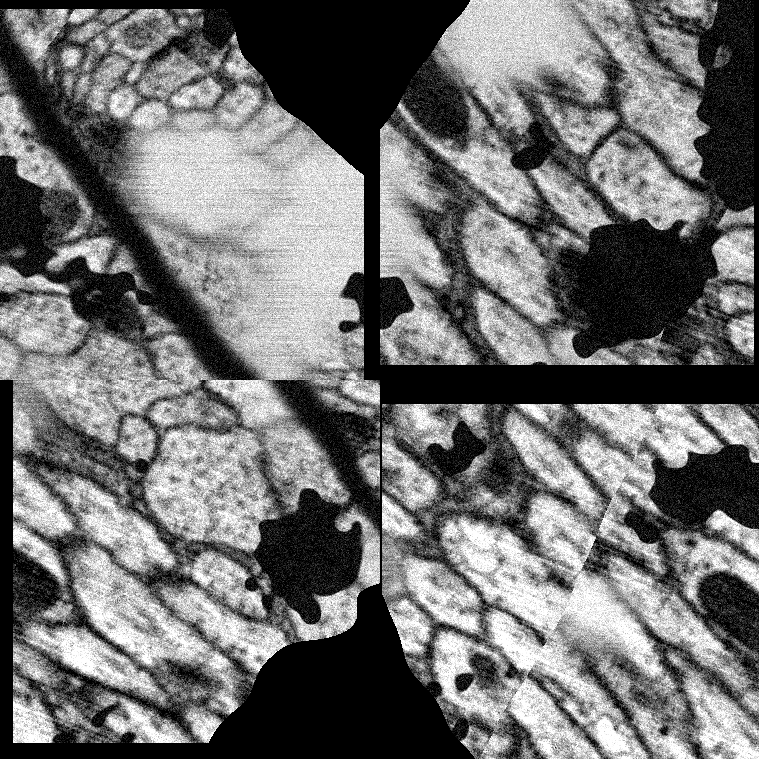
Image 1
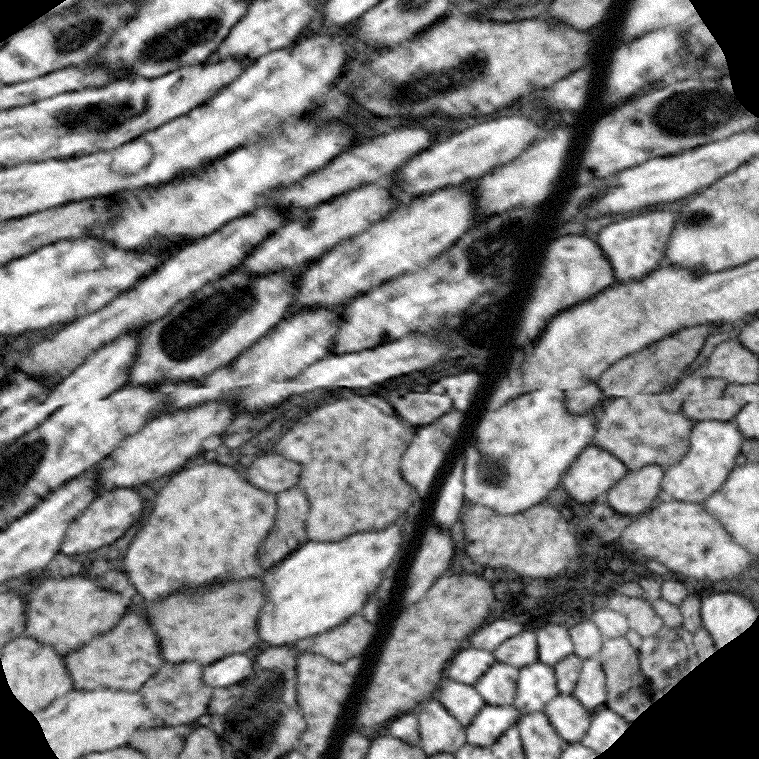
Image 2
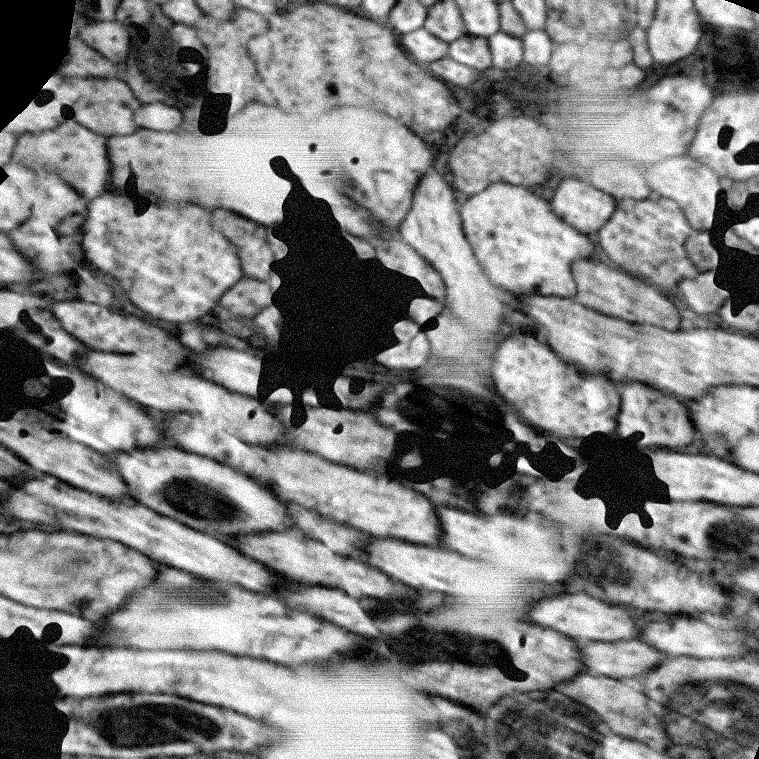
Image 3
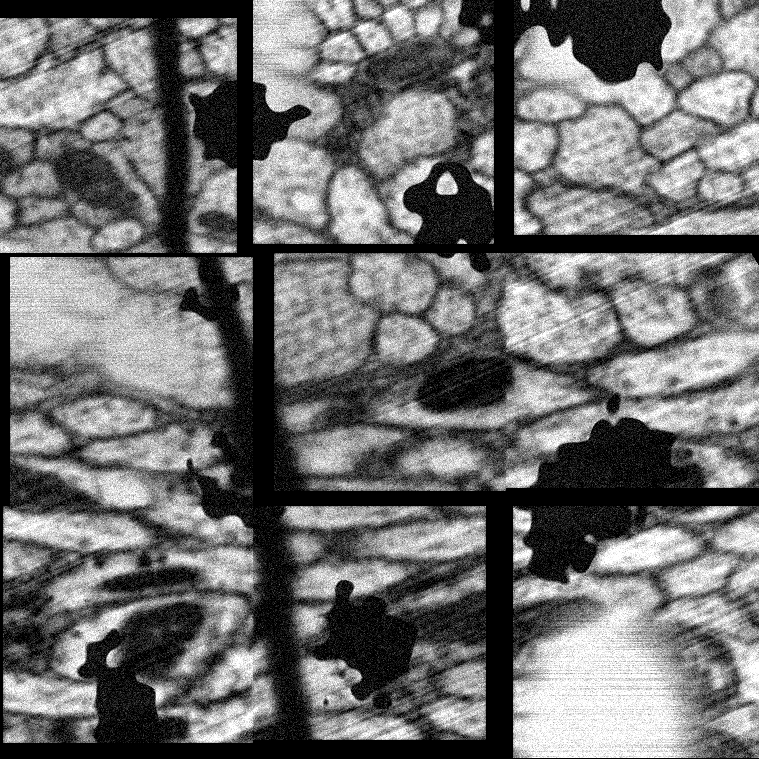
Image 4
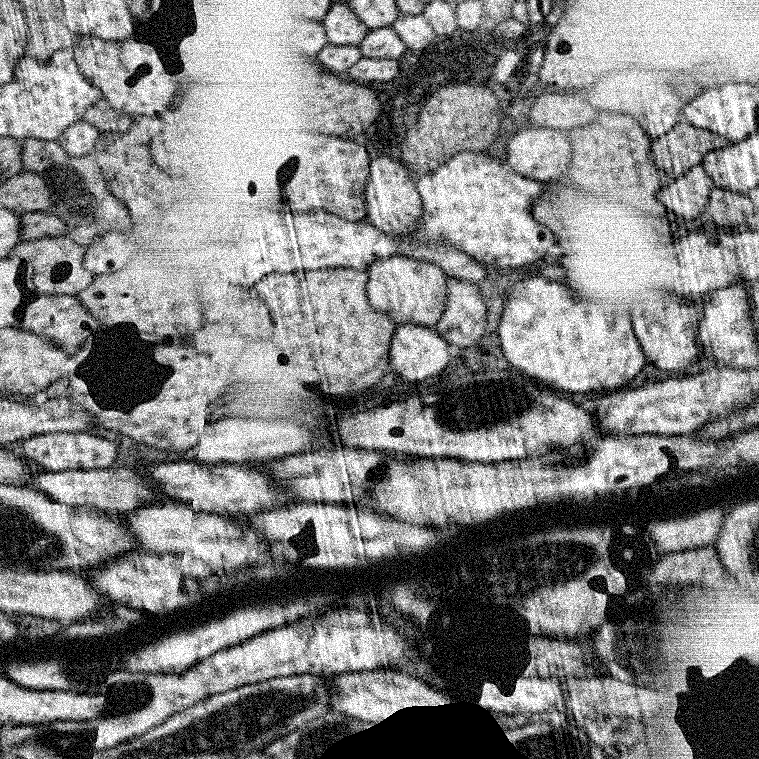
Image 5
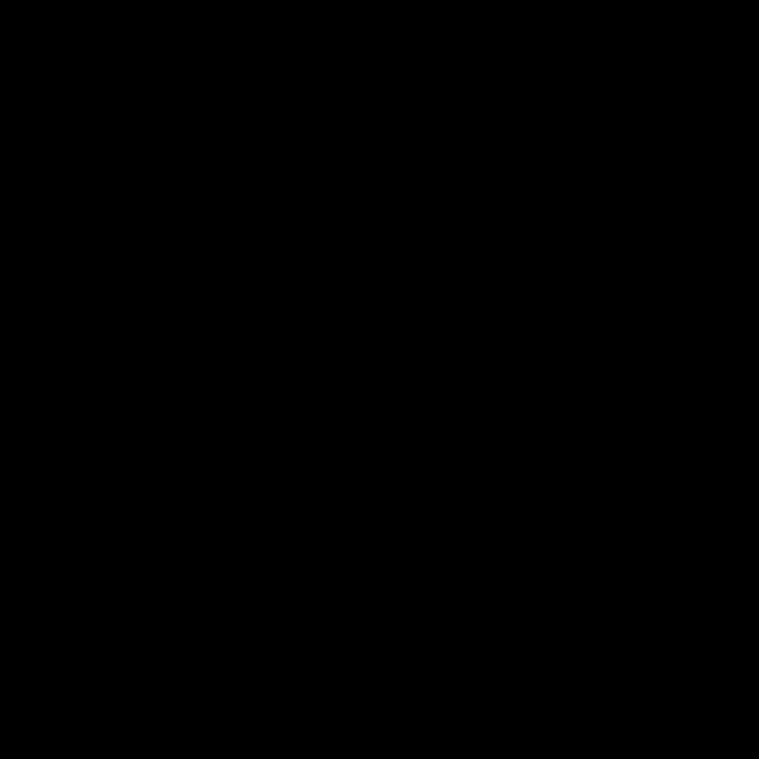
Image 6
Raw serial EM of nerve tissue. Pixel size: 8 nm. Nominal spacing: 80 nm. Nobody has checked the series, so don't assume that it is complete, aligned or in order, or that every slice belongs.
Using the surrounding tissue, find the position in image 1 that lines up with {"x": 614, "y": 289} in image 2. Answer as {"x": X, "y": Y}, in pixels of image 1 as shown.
{"x": 636, "y": 127}

